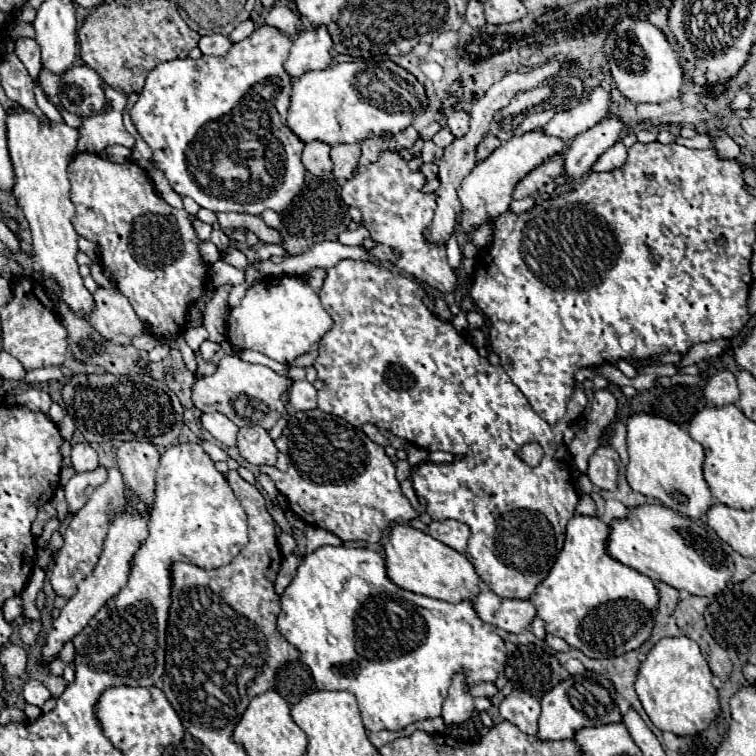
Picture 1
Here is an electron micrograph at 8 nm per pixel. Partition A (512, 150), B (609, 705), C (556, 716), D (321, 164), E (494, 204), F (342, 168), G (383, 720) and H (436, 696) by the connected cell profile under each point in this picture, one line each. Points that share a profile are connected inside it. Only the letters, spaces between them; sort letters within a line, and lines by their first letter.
A E
B C
D
F
G H

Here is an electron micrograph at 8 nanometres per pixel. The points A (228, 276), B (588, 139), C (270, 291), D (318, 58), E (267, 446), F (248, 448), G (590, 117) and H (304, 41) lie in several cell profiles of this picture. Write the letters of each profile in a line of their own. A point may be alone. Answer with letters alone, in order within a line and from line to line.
A
B
C
D H
E F
G

